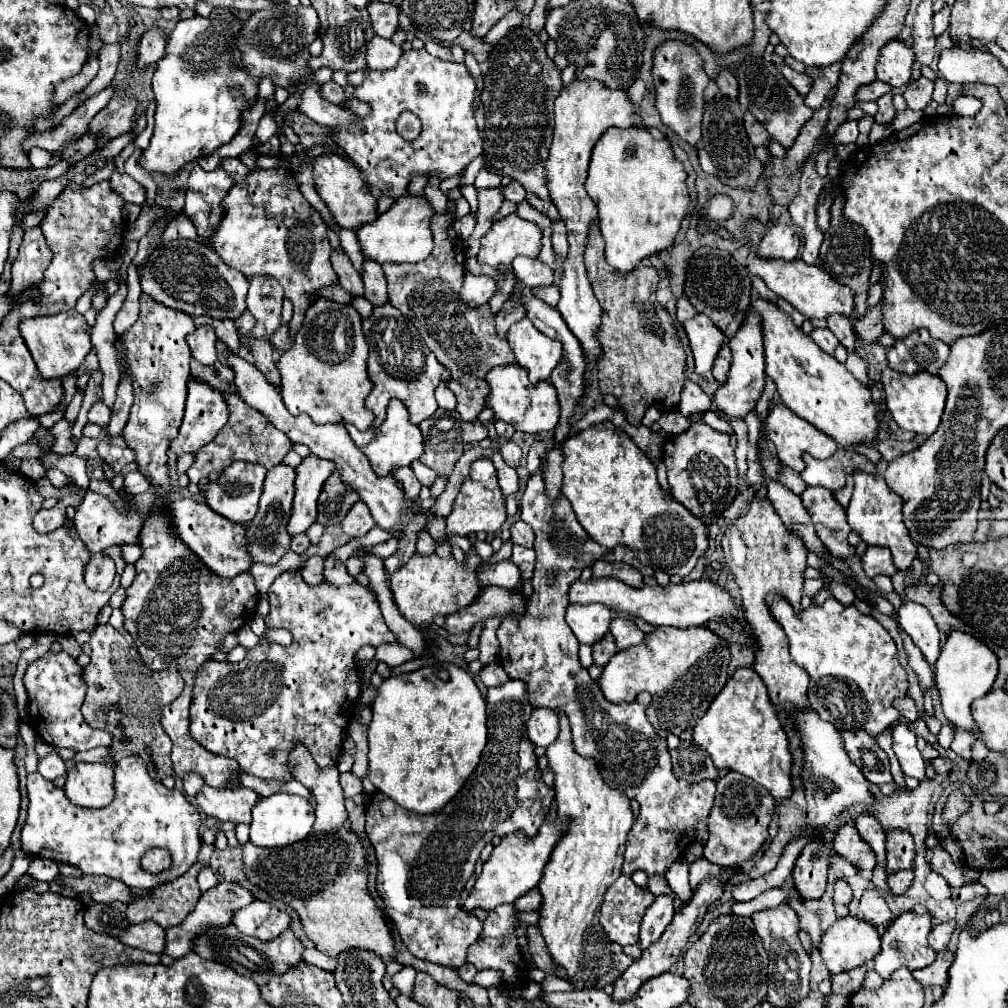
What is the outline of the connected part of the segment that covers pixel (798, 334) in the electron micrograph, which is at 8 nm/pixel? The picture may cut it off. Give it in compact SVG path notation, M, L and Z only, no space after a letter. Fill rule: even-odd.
M751 296L751 310L763 318L765 374L773 378L783 404L843 448L871 444L877 438L879 420L869 386L861 384L835 356L825 354L773 302Z

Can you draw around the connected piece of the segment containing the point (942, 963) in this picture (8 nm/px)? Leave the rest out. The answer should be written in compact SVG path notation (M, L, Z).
M939 952L935 964L929 964L927 968L921 968L919 972L913 972L915 980L923 986L941 986L945 988L949 982L949 966L953 964L953 954L951 952Z

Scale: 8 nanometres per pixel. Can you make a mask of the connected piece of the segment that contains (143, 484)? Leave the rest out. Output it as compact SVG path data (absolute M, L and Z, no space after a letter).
M129 472L129 474L125 474L125 478L123 478L123 486L125 486L125 490L131 492L131 494L143 494L143 492L149 490L151 484L147 484L147 478L145 478L141 472Z

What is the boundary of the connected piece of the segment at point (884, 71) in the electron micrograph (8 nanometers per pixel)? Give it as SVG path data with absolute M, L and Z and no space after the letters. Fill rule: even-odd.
M891 40L883 46L877 62L877 80L887 82L895 88L911 80L911 70L915 64L915 52L899 40Z

